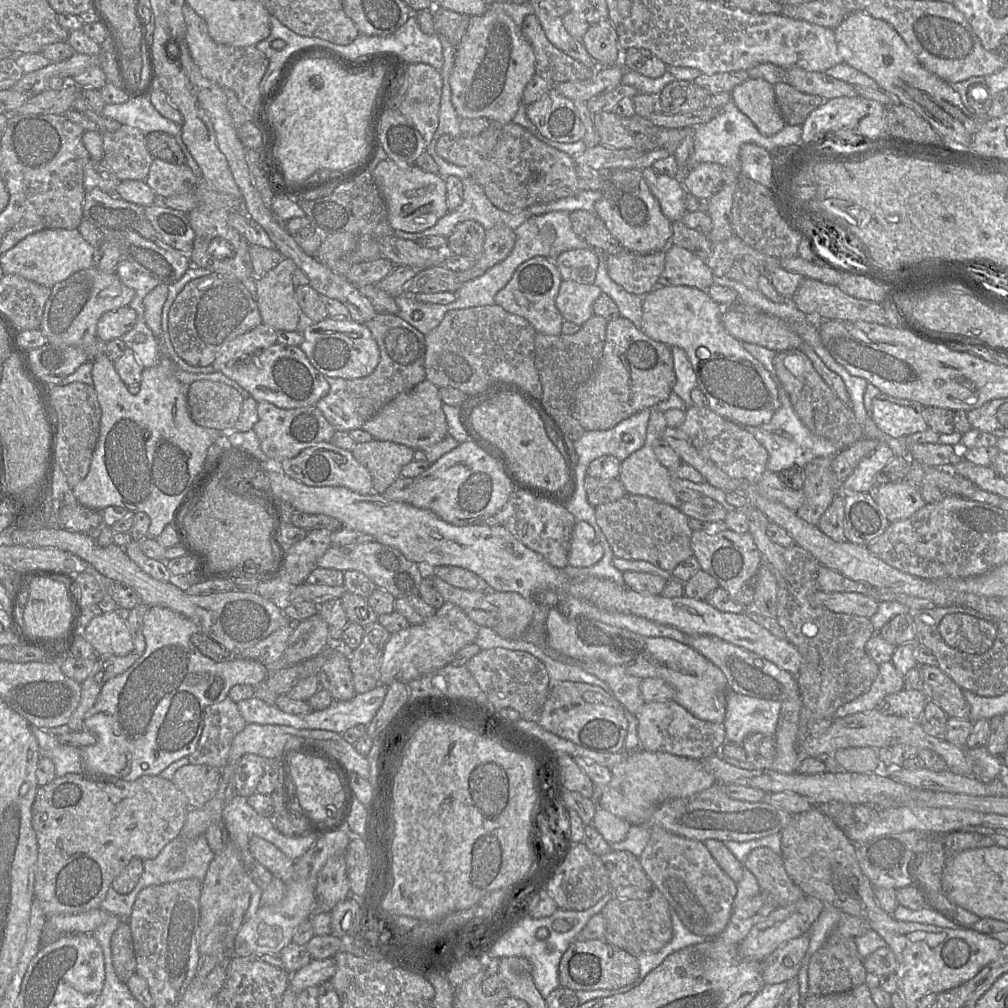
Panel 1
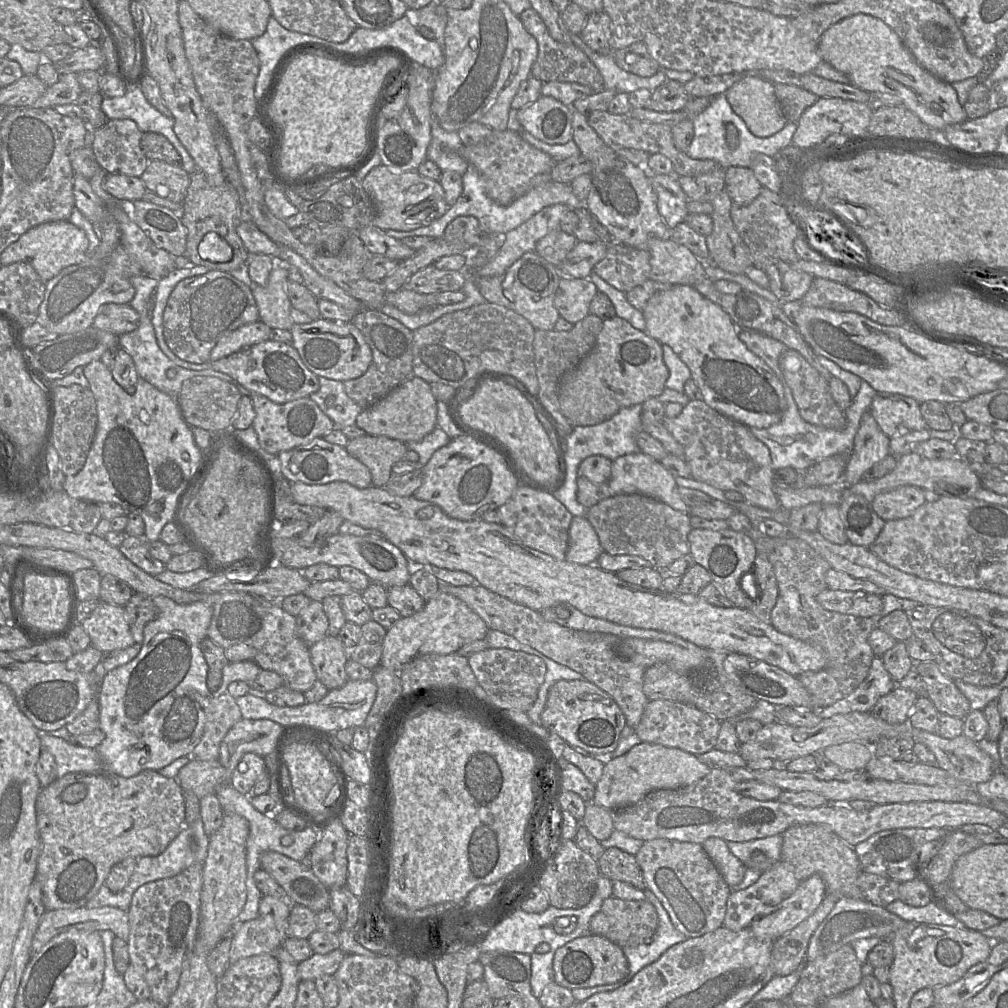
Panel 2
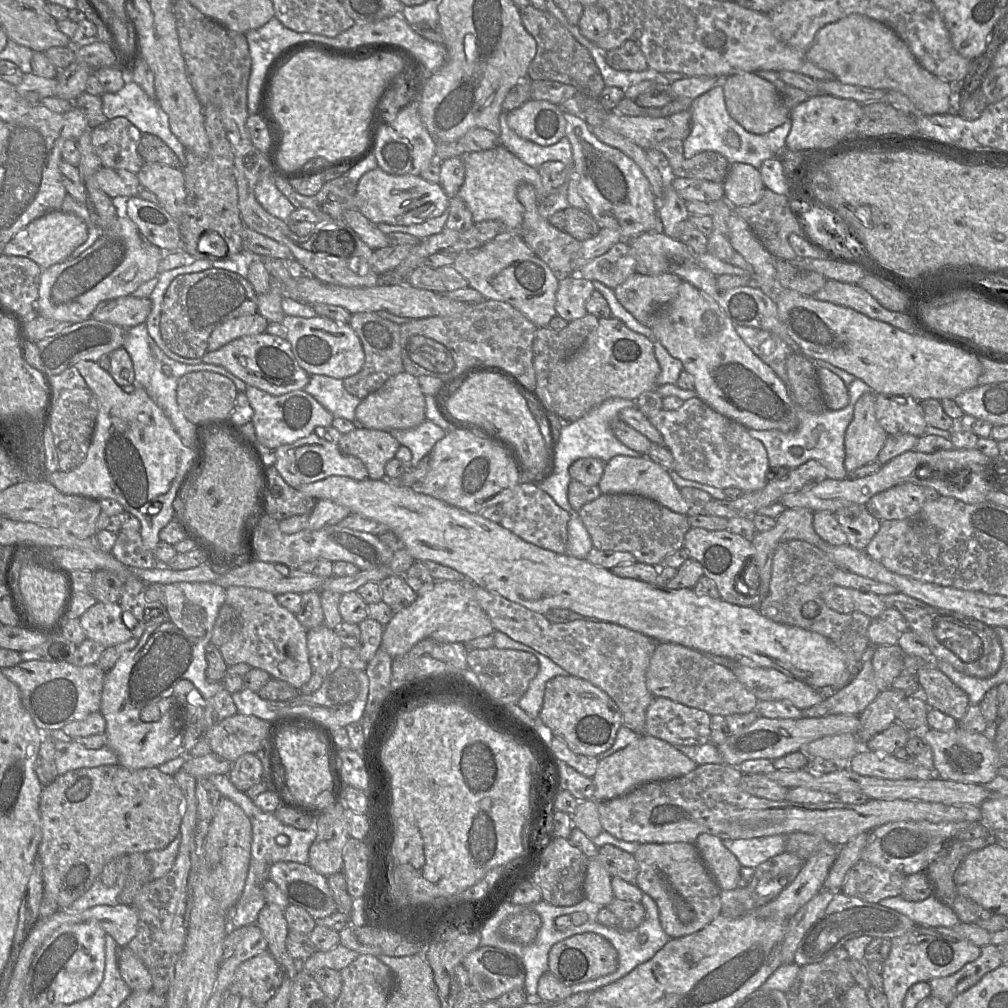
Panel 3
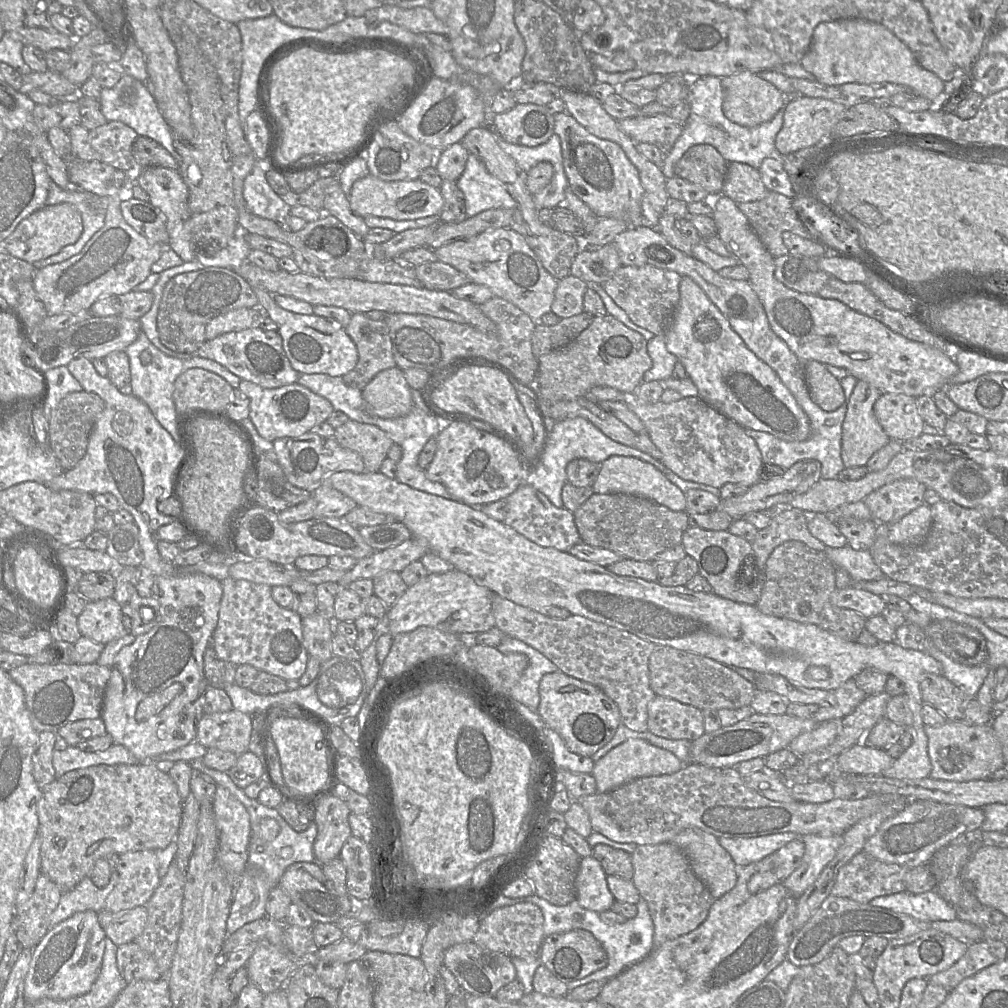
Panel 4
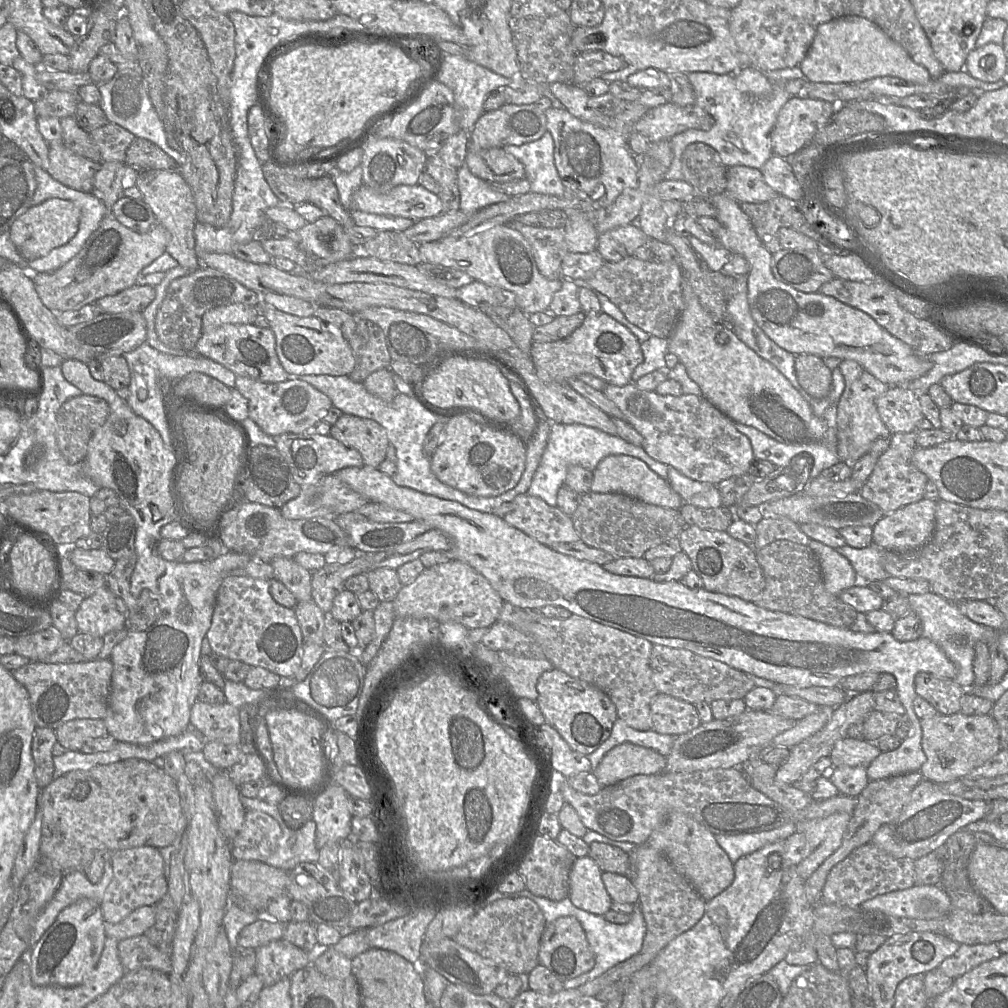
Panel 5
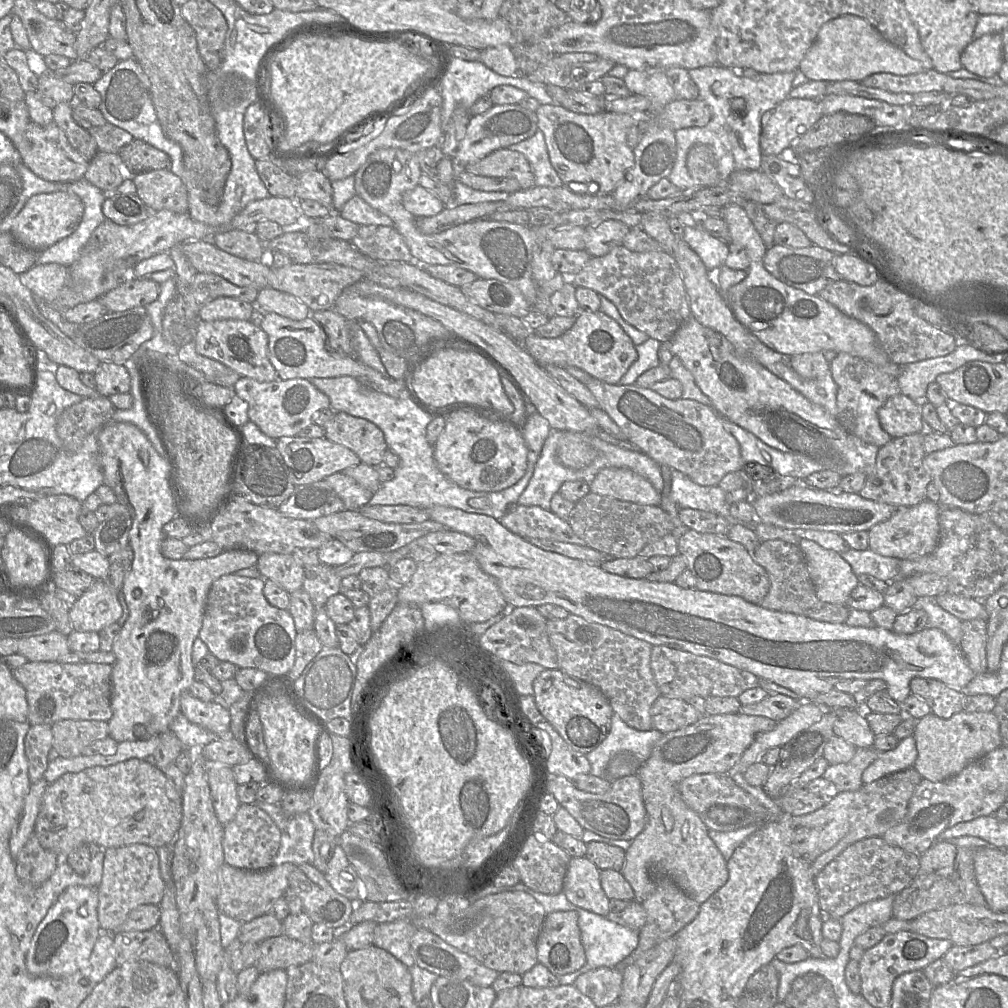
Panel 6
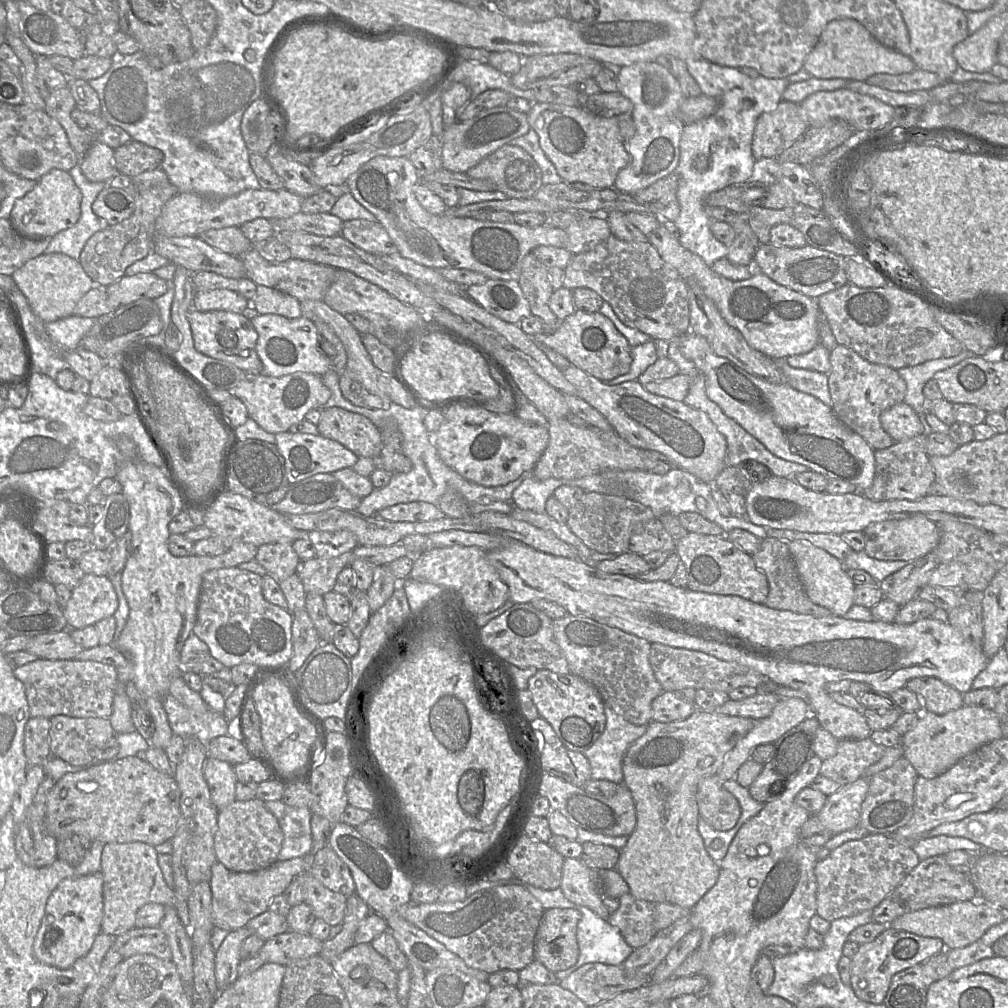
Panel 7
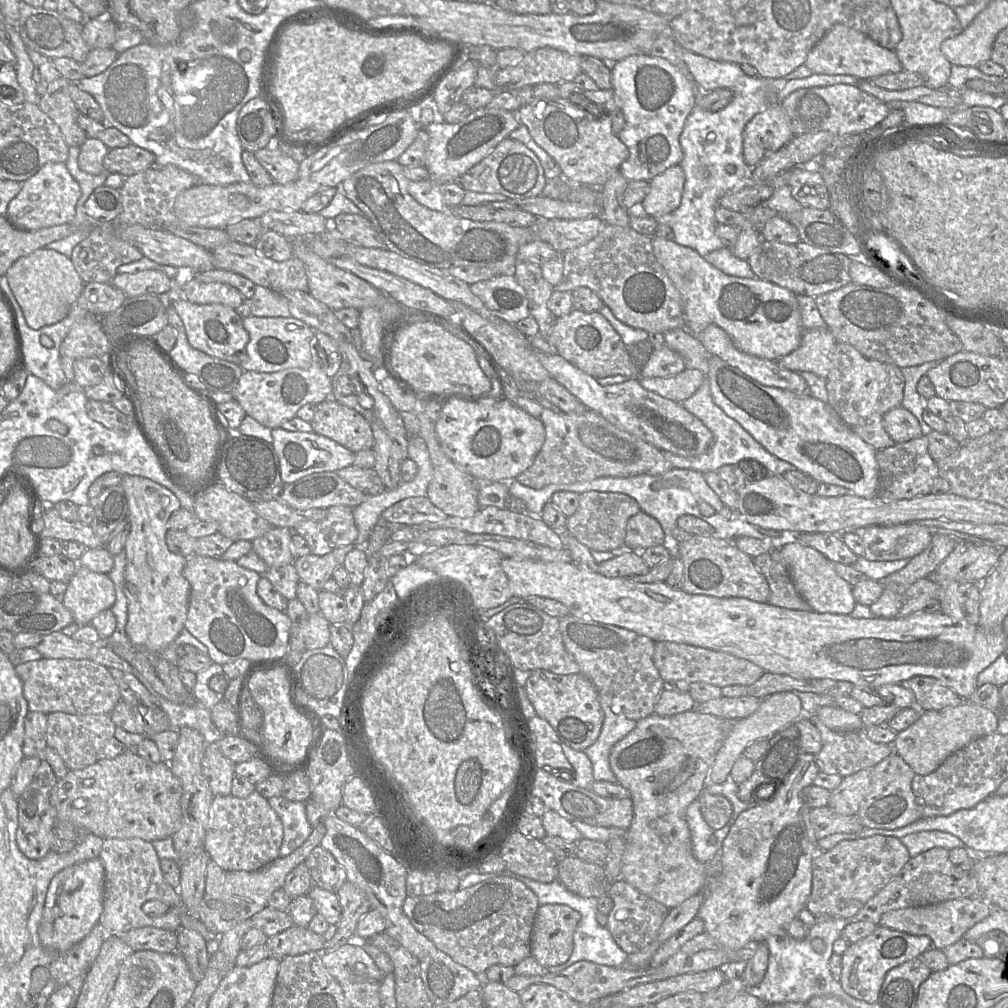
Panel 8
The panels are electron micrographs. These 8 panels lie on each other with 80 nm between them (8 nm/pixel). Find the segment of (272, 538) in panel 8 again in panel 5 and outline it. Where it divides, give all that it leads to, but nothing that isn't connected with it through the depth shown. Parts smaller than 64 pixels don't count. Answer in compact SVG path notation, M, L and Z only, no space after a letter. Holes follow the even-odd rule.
M274 558L270 564L274 579L286 586L297 603L312 600L312 572L297 564L293 558Z

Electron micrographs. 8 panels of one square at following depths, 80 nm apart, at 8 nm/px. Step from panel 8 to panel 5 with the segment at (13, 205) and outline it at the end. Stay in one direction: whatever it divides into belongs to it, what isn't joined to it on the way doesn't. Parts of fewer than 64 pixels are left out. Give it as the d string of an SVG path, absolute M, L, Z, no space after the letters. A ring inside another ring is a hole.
M50 198L32 205L20 215L9 229L9 237L19 254L27 261L46 256L51 250L66 244L78 231L80 210L71 201Z

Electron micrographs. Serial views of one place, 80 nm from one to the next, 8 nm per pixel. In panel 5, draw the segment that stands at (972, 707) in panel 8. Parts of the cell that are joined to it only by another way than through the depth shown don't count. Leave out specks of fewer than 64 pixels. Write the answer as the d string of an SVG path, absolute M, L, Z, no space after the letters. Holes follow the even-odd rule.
M958 712L952 715L937 714L920 719L922 728L922 749L926 761L920 769L923 778L937 784L962 779L973 769L983 765L998 753L1000 729L990 714L965 715Z

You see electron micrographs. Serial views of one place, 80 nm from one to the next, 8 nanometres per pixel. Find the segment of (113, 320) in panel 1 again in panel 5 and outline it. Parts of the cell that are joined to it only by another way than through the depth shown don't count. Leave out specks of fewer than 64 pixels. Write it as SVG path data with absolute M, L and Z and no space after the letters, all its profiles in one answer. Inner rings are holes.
M135 284L115 295L105 296L91 304L96 304L100 309L100 314L142 313L155 297L155 287Z

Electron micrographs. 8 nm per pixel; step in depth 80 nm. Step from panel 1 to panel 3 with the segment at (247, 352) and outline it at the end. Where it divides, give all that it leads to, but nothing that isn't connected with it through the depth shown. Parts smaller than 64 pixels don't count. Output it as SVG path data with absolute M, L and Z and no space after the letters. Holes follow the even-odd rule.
M259 313L228 320L211 333L207 351L216 351L229 342L244 336L266 333L268 323L268 320Z

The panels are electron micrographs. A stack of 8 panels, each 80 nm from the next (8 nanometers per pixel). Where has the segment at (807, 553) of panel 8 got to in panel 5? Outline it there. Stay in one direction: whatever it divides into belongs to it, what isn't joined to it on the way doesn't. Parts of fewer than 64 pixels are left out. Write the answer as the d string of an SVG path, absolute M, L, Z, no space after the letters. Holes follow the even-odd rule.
M811 540L808 547L819 560L824 587L830 594L839 596L842 591L860 582L851 563L836 549L816 540Z

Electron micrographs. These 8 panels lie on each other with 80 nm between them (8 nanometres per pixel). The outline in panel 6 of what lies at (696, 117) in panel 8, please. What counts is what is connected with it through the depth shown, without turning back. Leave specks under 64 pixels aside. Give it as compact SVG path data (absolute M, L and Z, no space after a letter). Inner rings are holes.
M720 65L694 68L688 72L699 89L699 99L711 107L712 118L704 127L675 131L677 153L668 176L669 181L682 191L705 188L691 177L686 165L687 154L696 144L707 145L713 151L723 184L727 184L727 179L734 171L760 170L763 158L760 149L761 118L765 112L774 109L789 97L797 72L764 73L756 78L746 78L738 71ZM701 222L694 227L685 226L681 239L700 257L708 271L718 270L729 255L728 244L714 238Z

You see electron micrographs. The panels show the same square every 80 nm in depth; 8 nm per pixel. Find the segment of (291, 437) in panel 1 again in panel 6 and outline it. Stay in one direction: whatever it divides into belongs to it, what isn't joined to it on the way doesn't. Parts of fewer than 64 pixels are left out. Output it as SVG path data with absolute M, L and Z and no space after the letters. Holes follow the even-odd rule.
M241 377L233 388L235 394L248 403L249 420L255 423L264 434L275 440L283 436L297 436L303 428L313 423L315 413L330 407L329 397L304 378L260 382L249 377Z

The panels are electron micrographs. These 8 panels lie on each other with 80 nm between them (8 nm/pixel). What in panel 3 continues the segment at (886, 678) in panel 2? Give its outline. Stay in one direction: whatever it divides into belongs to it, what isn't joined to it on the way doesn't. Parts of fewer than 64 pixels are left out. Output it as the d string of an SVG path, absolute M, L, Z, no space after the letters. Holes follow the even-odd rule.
M866 659L861 670L845 686L830 691L822 703L801 711L804 717L815 718L836 714L859 715L881 691L876 682L872 659Z

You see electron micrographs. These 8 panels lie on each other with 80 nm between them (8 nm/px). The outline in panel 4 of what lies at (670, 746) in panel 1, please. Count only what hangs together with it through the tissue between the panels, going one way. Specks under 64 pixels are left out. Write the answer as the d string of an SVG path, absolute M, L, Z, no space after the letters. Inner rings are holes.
M658 695L648 704L647 726L654 735L673 740L694 741L705 733L700 709Z

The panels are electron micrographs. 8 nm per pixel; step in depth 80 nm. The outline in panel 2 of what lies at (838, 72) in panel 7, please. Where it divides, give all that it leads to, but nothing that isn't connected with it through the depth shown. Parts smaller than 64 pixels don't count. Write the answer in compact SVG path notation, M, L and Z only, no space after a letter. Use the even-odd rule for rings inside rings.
M859 13L840 20L821 35L818 49L822 60L845 74L851 85L871 94L897 96L904 107L935 132L967 120L953 86L926 71L899 36L879 18Z

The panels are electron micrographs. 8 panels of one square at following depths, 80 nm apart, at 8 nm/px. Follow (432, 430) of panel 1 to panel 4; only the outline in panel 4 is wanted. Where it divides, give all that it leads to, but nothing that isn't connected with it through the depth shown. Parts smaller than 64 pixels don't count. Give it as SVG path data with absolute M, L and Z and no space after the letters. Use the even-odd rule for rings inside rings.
M399 367L379 372L362 390L365 411L392 419L407 415L413 407L412 389Z

